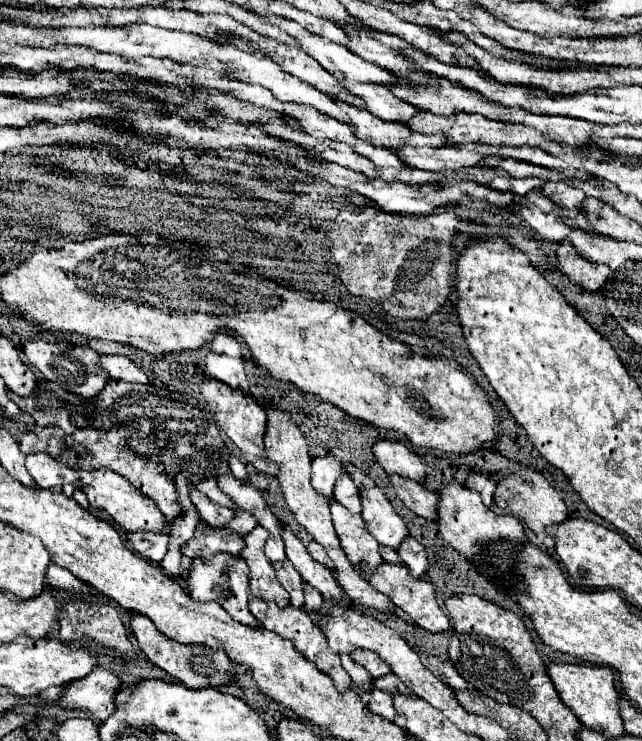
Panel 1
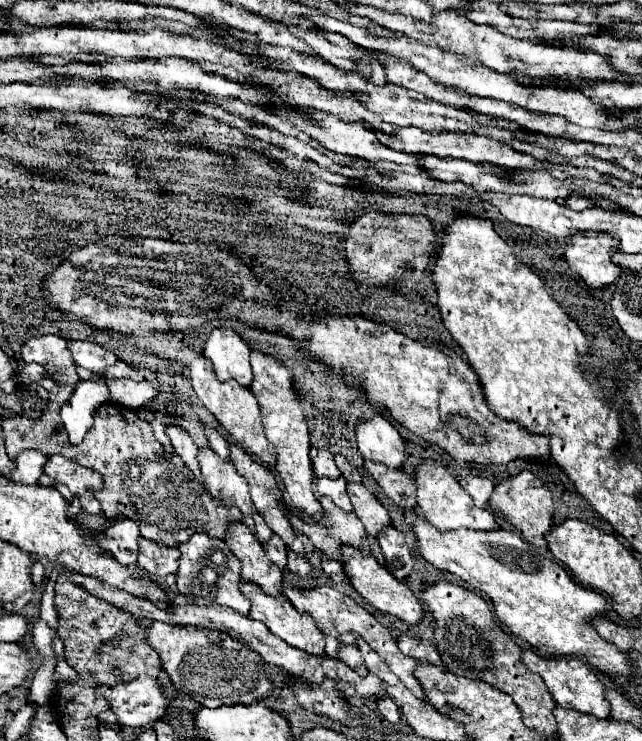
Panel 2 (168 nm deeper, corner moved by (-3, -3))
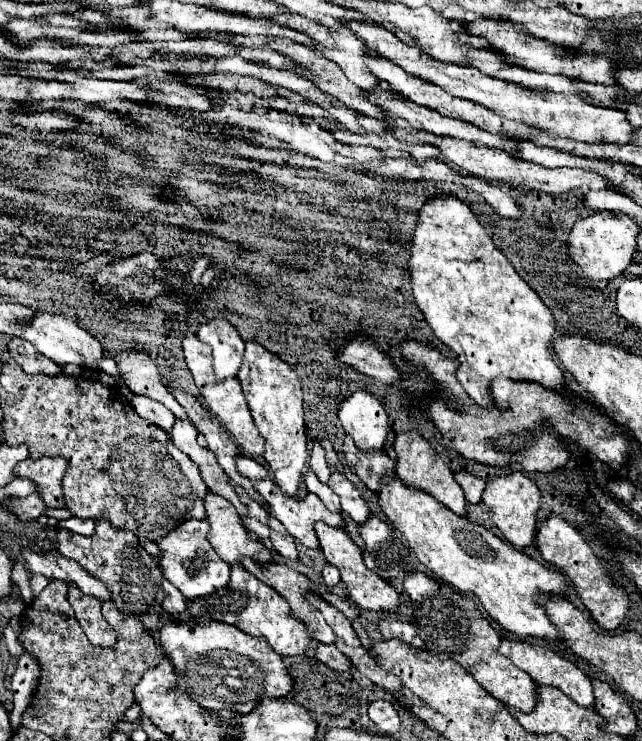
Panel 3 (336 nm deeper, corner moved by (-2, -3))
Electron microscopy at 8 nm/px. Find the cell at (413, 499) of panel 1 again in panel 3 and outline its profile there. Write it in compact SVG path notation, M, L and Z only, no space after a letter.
M347 434L343 438L343 456L351 472L357 474L365 482L365 486L373 492L377 492L379 488L381 474L395 470L395 460L391 460L385 450L361 452L361 448L357 448Z

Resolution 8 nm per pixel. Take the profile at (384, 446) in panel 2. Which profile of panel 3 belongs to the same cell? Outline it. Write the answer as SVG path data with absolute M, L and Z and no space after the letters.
M355 392L337 404L337 416L345 432L361 450L381 450L391 426L377 398L369 392Z

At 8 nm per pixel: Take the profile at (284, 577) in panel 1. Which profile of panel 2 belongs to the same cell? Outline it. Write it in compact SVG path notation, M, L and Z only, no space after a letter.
M272 536L272 540L268 544L264 544L264 550L266 550L266 556L270 556L270 560L274 560L274 564L278 568L286 568L286 544L278 538L278 536Z

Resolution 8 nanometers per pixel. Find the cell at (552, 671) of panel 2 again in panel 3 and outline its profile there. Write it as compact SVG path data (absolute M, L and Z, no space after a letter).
M501 638L501 646L499 650L523 672L527 672L531 676L531 680L539 686L555 686L559 688L561 692L565 692L571 700L575 700L579 706L585 706L585 708L591 708L593 706L593 688L591 688L591 680L589 676L579 670L577 666L573 666L573 662L561 658L559 654L555 654L553 650L541 646L541 644L533 644L533 642L527 642L527 640L511 640L511 638Z

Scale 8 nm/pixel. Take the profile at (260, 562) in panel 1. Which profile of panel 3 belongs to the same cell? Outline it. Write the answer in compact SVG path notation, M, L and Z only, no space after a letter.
M209 492L205 496L205 512L211 526L207 540L227 564L239 564L243 556L263 564L271 560L271 552L259 540L249 538L249 532L241 526L239 514L229 500Z

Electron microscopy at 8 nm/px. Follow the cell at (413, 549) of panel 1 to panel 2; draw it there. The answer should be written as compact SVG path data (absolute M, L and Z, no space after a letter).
M388 528L386 534L378 536L378 542L380 542L380 548L388 560L388 564L392 566L386 566L398 580L404 580L412 568L414 568L414 562L412 562L412 552L404 540L404 534L398 532L396 528Z

